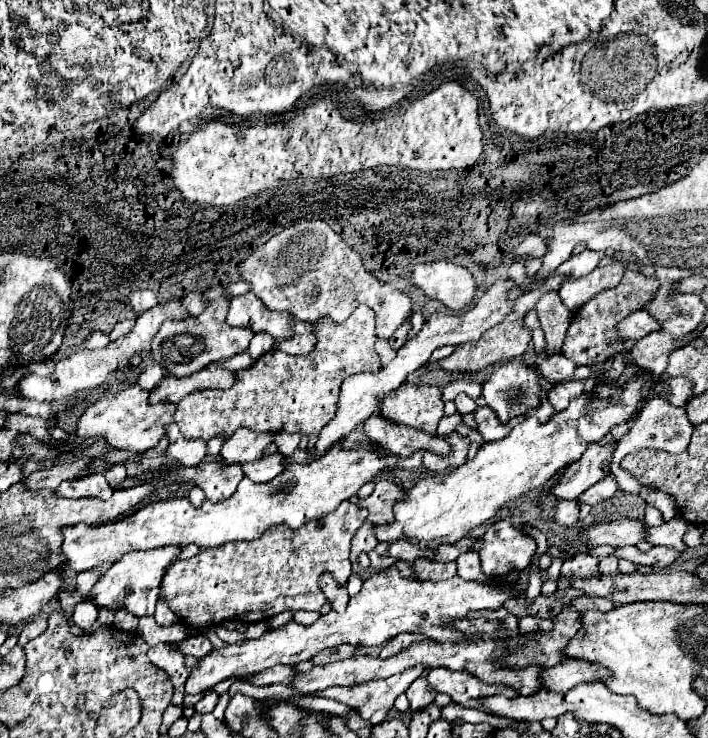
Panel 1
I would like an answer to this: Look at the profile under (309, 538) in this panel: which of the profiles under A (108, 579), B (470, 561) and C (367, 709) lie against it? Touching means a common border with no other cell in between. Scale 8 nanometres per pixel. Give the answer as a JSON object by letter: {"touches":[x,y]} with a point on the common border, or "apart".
{"A":{"touches":[162,578]},"B":"apart","C":"apart"}

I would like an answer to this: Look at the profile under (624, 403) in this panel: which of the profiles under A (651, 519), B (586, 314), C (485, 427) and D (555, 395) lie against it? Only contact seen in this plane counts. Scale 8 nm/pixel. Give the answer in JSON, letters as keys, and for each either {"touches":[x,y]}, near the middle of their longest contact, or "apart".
{"A":"apart","B":{"touches":[609,381]},"C":{"touches":[508,433]},"D":{"touches":[569,401]}}

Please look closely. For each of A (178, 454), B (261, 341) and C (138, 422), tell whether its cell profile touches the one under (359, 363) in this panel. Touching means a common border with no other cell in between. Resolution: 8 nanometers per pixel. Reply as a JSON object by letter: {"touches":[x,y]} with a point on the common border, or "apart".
{"A":{"touches":[187,438]},"B":{"touches":[264,353]},"C":{"touches":[174,413]}}

